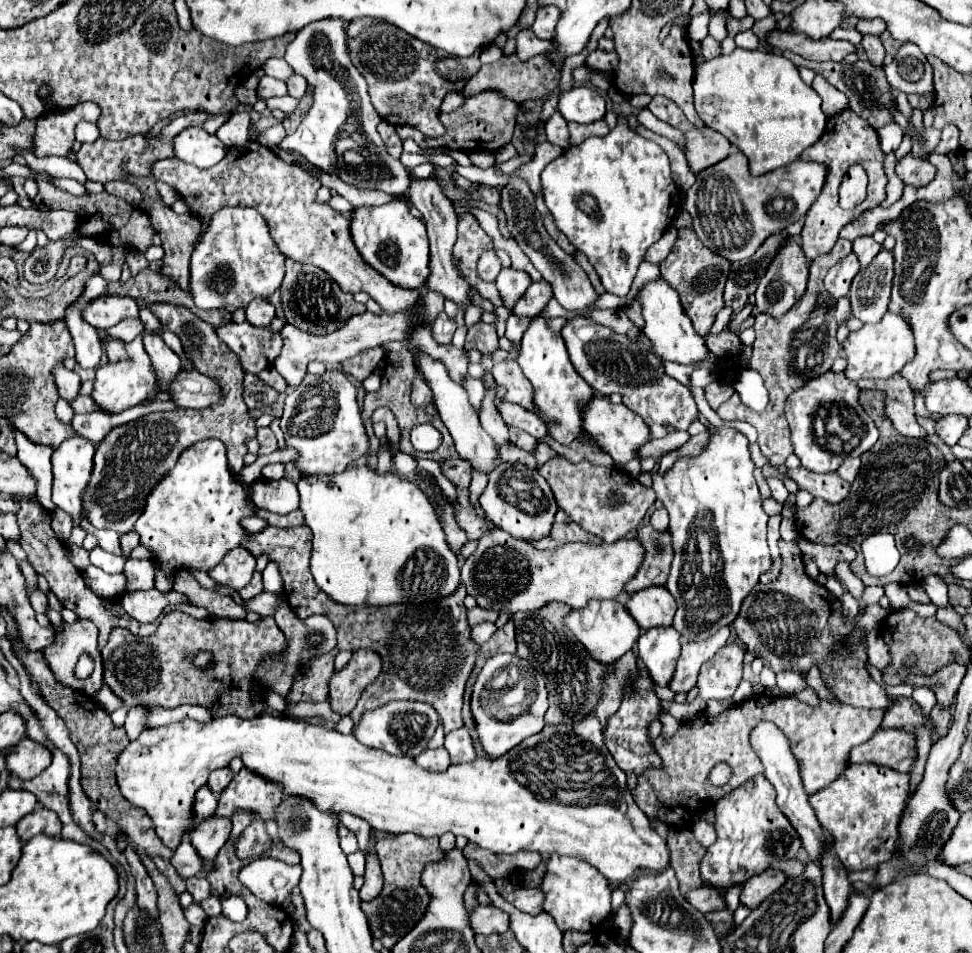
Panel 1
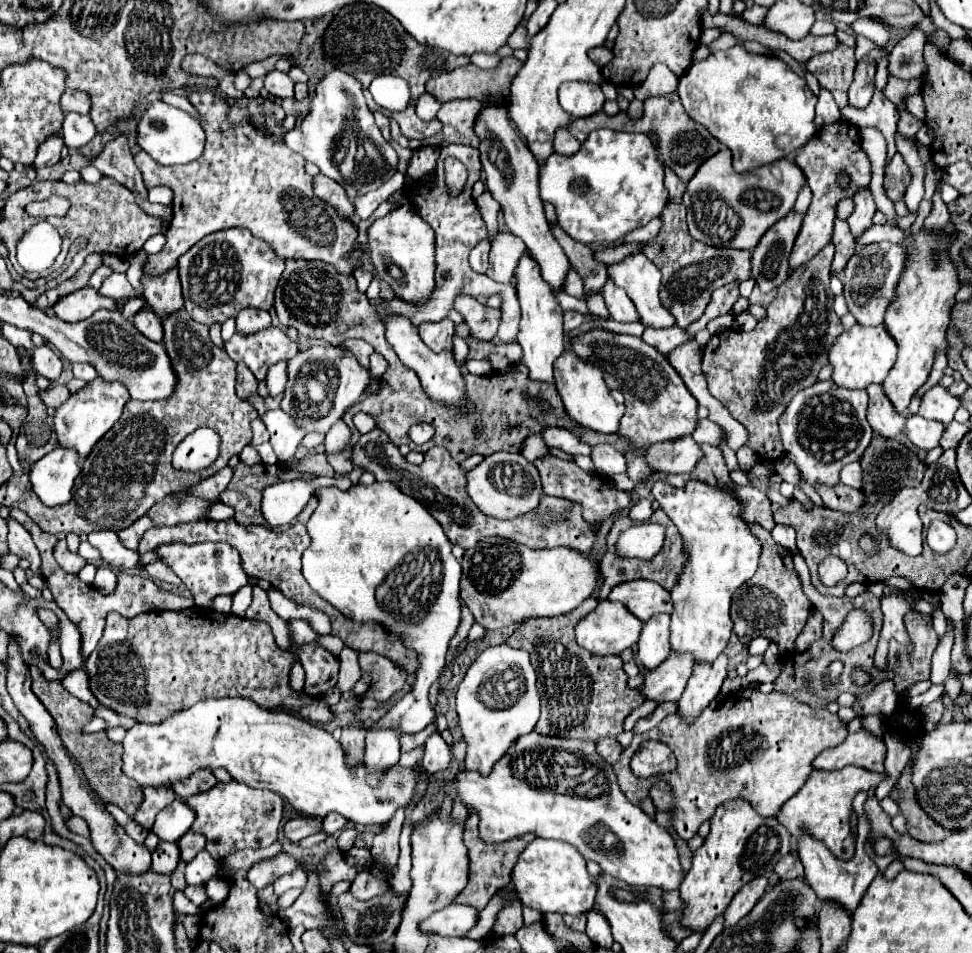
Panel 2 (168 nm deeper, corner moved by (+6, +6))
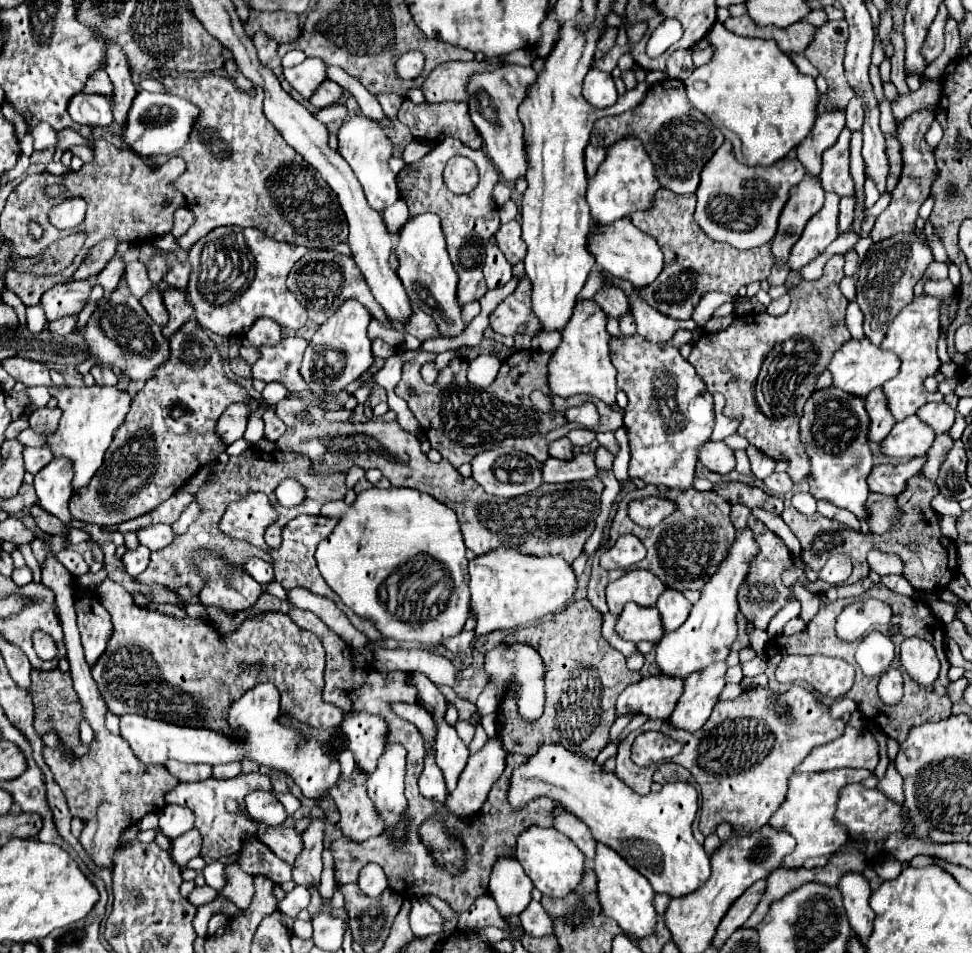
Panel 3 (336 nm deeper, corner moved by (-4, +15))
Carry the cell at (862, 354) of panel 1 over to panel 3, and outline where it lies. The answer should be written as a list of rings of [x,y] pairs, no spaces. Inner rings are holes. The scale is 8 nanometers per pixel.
[[[864,335],[862,339],[850,339],[846,341],[832,357],[828,371],[834,377],[834,385],[840,387],[846,393],[854,393],[858,397],[866,397],[872,389],[882,387],[888,379],[898,375],[900,361],[894,357],[894,353],[886,353],[882,347],[872,345],[870,339]]]

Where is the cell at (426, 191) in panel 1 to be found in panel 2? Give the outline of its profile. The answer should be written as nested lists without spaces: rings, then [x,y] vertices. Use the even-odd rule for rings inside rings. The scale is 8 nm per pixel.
[[[464,296],[456,298],[454,308],[464,316],[474,338],[492,340],[496,336],[502,318],[500,308],[482,306],[480,302],[476,302],[476,298],[464,298]]]

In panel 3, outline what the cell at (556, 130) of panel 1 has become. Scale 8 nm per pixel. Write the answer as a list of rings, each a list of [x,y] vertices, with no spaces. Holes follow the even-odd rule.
[[[592,143],[586,145],[584,163],[586,163],[586,169],[588,169],[590,175],[596,173],[596,169],[598,169],[598,165],[604,161],[604,157],[606,157],[606,149],[602,149],[602,147],[594,147]]]

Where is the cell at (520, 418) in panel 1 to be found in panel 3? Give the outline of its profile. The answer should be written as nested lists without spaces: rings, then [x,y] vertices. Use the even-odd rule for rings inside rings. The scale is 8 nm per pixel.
[[[574,429],[568,433],[568,439],[572,441],[574,447],[584,447],[590,441],[594,441],[594,431],[592,429]]]

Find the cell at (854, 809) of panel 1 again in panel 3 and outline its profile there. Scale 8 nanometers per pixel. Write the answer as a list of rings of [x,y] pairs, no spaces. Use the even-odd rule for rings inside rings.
[[[834,769],[826,773],[794,773],[788,783],[786,801],[772,815],[770,825],[788,831],[796,839],[796,849],[784,859],[786,867],[802,867],[808,857],[830,857],[846,843],[846,829],[834,821],[838,793],[862,779],[870,777],[868,769]]]

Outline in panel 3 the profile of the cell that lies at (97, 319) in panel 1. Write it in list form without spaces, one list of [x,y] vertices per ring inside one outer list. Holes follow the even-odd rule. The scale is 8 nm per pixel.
[[[68,281],[46,291],[42,297],[42,305],[48,321],[68,315],[76,317],[88,303],[90,291],[92,291],[92,281]]]

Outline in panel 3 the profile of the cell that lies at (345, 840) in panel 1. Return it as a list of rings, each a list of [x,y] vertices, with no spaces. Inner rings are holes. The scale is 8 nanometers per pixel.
[[[254,791],[246,797],[246,807],[252,819],[268,825],[268,827],[278,827],[288,819],[288,813],[284,805],[266,791]]]

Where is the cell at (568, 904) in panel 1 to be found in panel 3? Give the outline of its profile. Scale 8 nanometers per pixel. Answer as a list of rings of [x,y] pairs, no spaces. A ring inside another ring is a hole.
[[[544,827],[526,829],[518,837],[516,859],[542,895],[550,895],[558,899],[572,893],[584,875],[584,853],[576,847],[576,843],[570,837],[566,837],[556,829],[544,829]]]

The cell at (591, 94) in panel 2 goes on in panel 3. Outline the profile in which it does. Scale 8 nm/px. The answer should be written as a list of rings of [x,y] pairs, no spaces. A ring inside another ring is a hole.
[[[592,69],[584,79],[582,95],[596,109],[614,105],[616,103],[616,87],[614,87],[612,75],[602,73],[600,69]]]

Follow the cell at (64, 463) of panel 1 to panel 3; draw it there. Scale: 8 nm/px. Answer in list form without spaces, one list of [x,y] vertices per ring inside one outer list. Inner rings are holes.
[[[54,457],[50,465],[38,471],[34,477],[34,487],[40,499],[40,507],[64,523],[72,519],[72,515],[68,513],[72,479],[74,479],[74,467],[70,465],[70,461],[66,461],[66,457]]]

